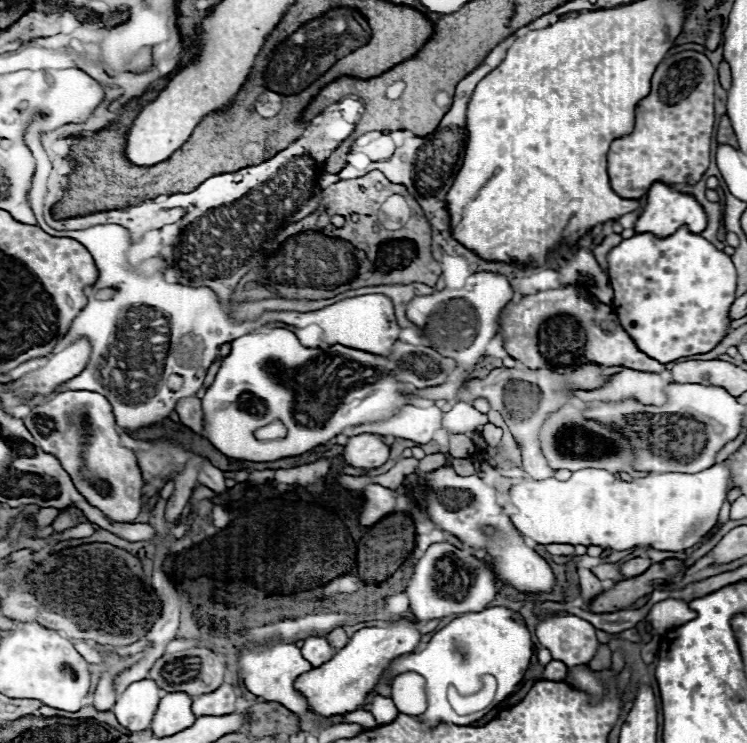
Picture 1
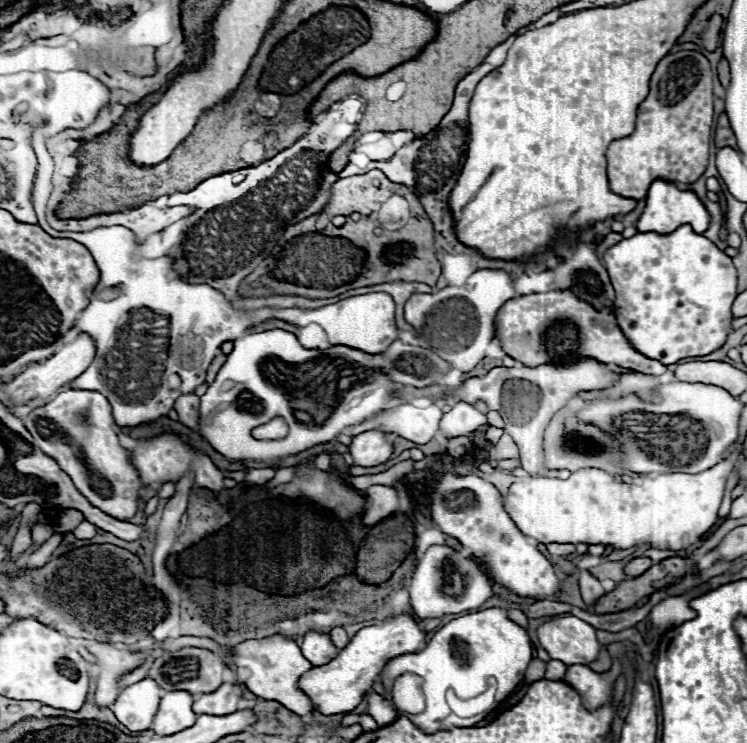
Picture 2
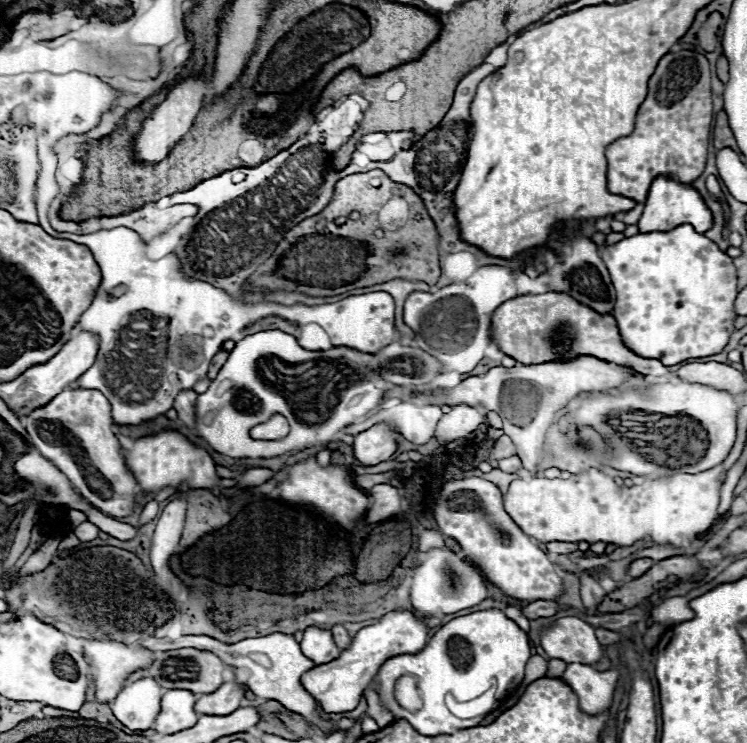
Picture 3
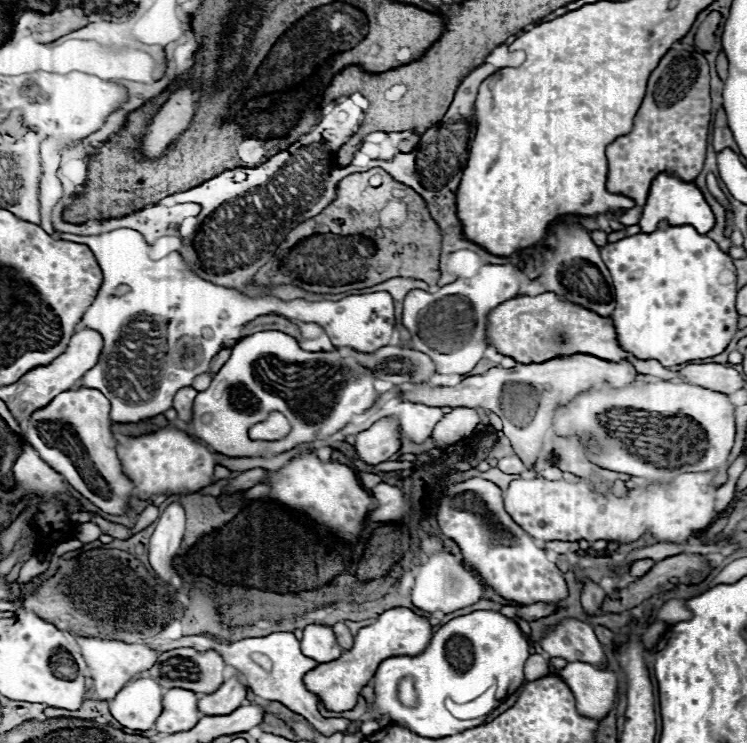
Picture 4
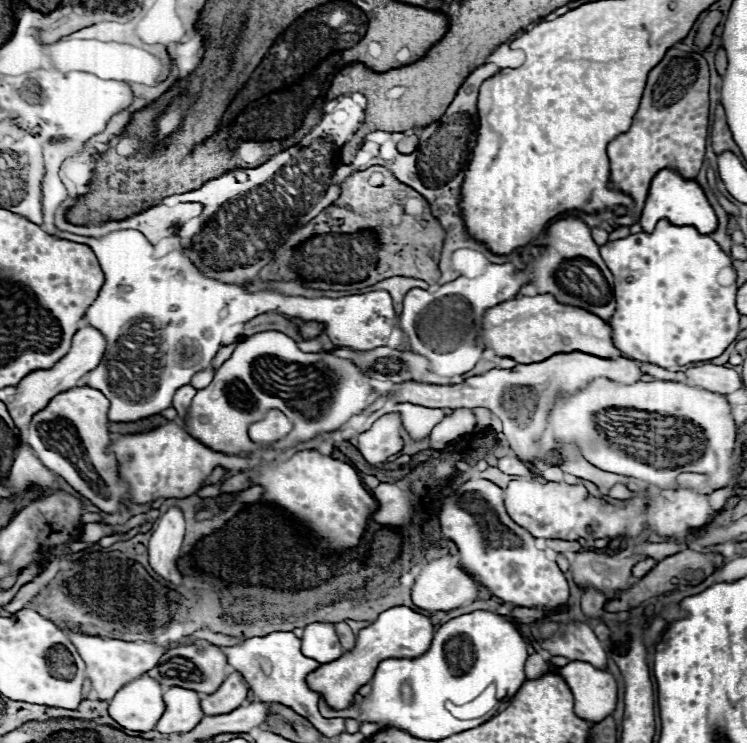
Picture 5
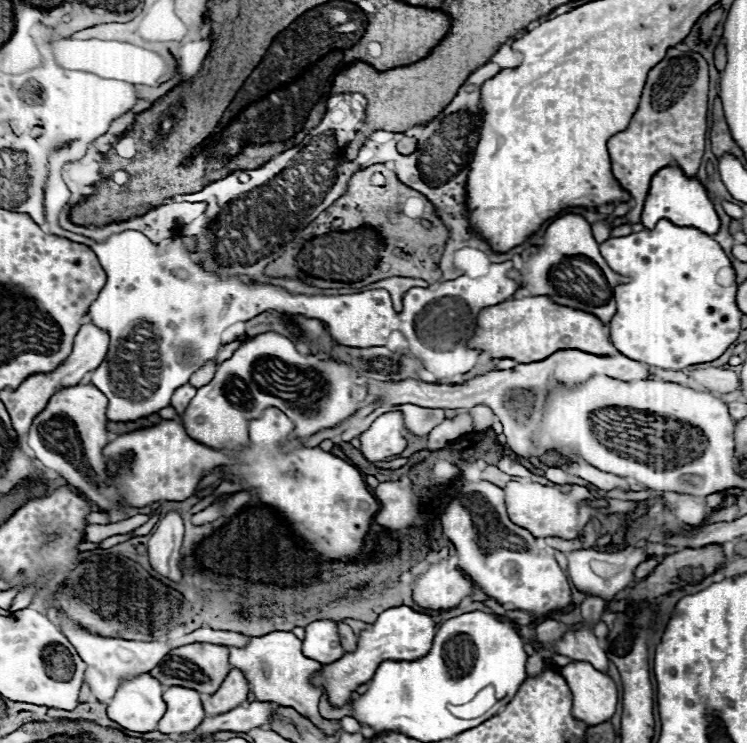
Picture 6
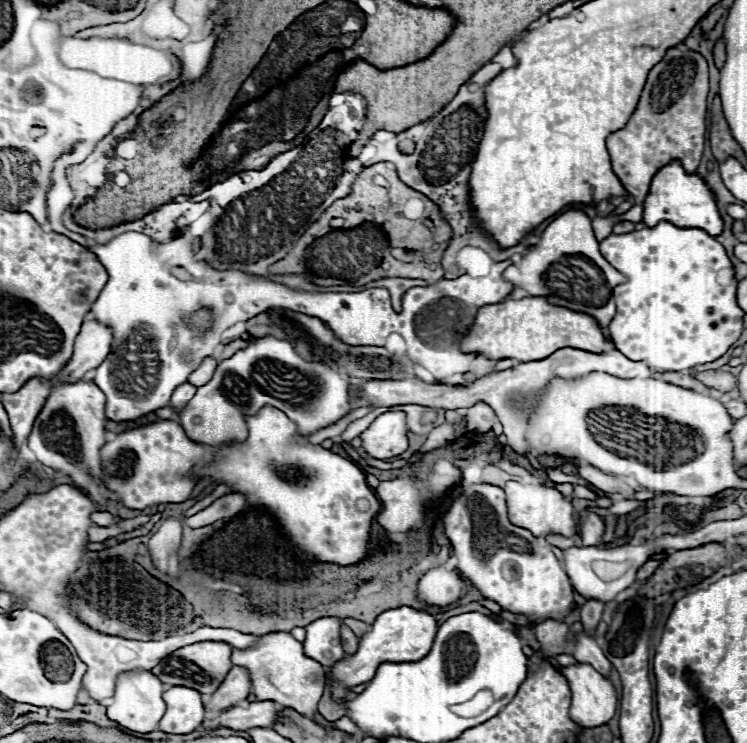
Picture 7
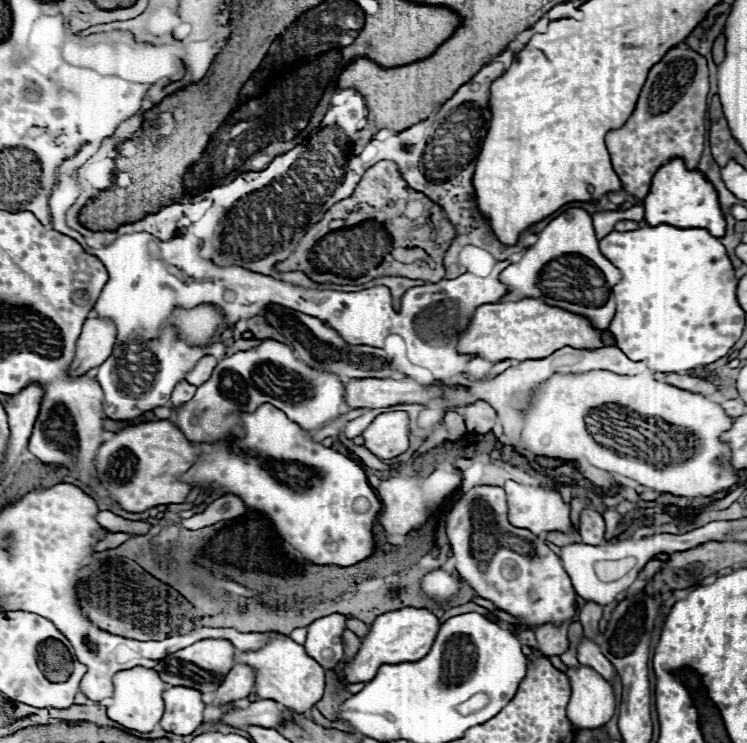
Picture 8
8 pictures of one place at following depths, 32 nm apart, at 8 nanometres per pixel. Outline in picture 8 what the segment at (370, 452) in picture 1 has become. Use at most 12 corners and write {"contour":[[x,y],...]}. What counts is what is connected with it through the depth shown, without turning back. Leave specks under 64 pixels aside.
{"contour":[[384,412],[364,430],[376,458],[408,450],[408,414]]}

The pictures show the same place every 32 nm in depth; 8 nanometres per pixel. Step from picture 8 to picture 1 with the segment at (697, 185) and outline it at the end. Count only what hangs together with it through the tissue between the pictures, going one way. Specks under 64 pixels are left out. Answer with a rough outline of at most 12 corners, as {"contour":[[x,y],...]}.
{"contour":[[656,182],[636,234],[672,236],[706,228],[702,206]]}

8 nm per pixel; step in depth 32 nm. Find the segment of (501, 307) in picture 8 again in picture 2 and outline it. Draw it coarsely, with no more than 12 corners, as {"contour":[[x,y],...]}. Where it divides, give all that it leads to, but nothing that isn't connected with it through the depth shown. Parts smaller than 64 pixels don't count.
{"contour":[[570,290],[508,300],[504,352],[524,366],[594,358],[654,376],[610,308]]}

